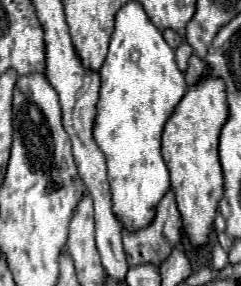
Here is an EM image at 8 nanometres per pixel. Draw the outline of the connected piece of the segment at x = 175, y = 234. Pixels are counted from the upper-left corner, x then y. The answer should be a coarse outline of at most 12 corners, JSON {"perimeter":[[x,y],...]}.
{"perimeter":[[169,189],[155,219],[123,229],[129,267],[161,265],[183,237],[183,217]]}

